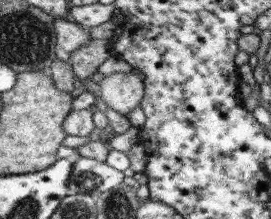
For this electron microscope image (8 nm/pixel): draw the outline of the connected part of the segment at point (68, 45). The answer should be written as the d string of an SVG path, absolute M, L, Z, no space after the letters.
M56 17L53 20L54 32L56 35L54 54L57 61L69 64L69 54L82 45L85 45L89 40L89 32L74 24L69 18Z

